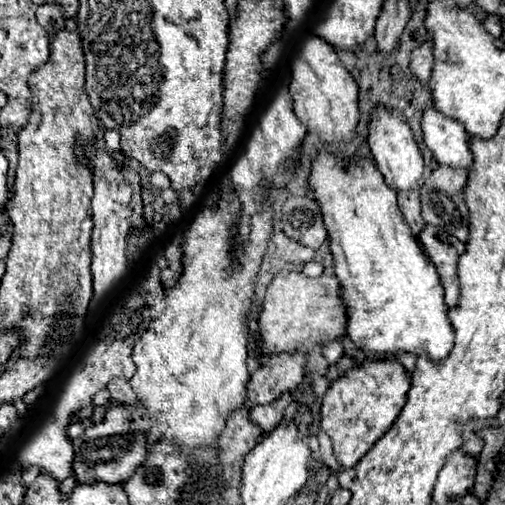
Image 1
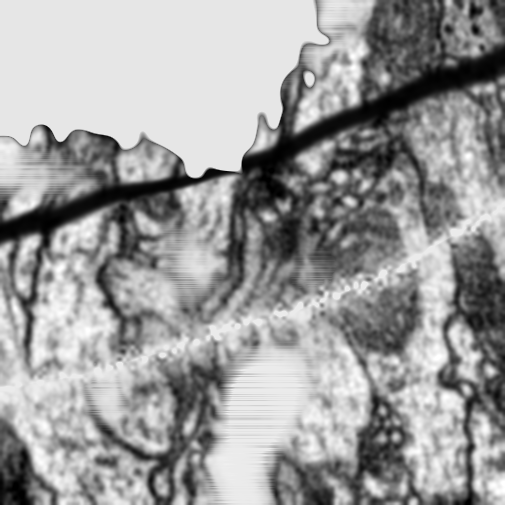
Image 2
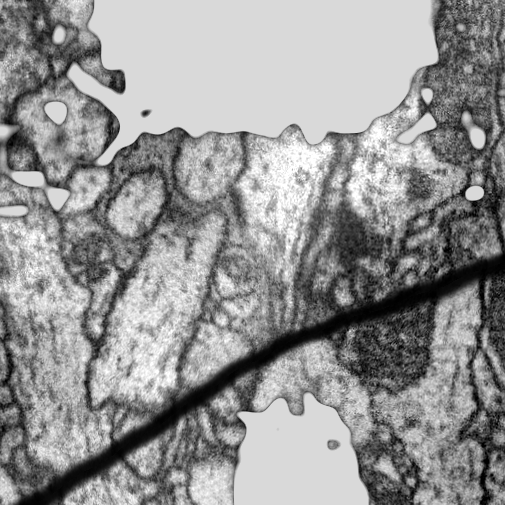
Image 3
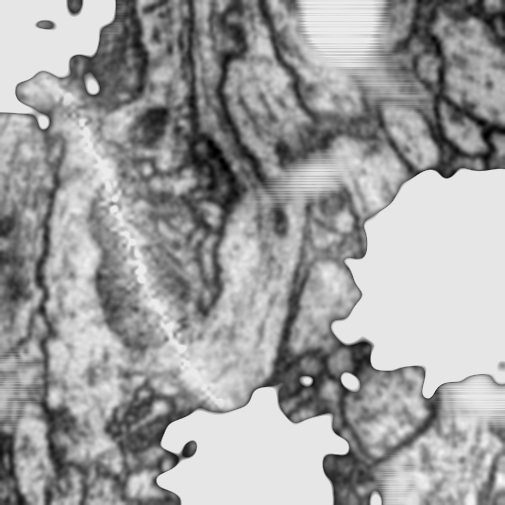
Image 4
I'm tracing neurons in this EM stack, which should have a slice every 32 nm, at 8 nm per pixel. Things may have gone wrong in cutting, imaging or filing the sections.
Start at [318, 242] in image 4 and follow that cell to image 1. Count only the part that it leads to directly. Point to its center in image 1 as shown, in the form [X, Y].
[288, 250]

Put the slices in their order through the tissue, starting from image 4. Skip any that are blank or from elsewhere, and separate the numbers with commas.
4, 1, 3, 2

